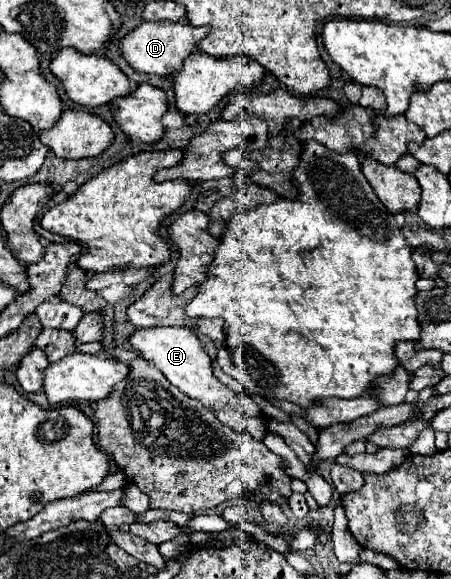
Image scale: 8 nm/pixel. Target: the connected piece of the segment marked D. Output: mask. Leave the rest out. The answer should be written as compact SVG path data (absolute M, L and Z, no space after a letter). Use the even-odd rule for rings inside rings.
M142 22L132 32L128 32L124 38L120 38L120 52L124 60L138 72L146 74L158 74L164 78L172 78L174 72L182 68L184 58L188 58L196 44L208 34L210 30L206 26L190 26L184 22Z

